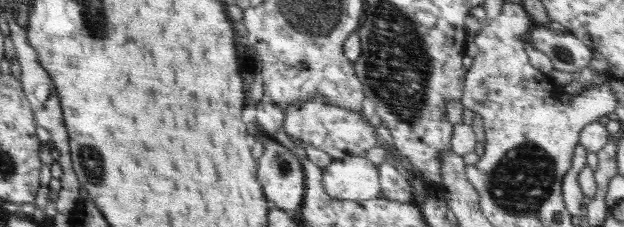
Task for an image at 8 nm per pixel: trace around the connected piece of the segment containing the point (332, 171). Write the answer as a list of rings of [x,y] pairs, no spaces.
[[[366,156],[333,160],[323,172],[324,190],[336,200],[363,201],[381,196],[379,168]]]

